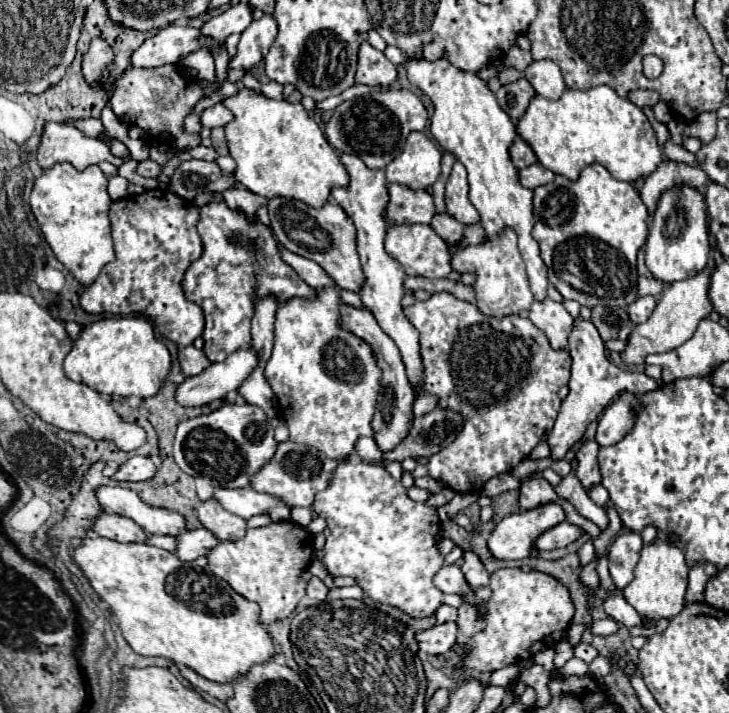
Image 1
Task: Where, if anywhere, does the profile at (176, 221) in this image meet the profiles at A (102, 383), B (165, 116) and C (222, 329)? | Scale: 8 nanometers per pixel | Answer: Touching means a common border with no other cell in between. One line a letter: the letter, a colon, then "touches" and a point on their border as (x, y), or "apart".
A: touches (143, 317)
B: apart
C: touches (185, 272)

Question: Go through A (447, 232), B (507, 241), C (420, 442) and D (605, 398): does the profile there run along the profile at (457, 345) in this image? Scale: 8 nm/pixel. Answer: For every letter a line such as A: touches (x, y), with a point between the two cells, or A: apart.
A: apart
B: touches (494, 315)
C: touches (457, 432)
D: touches (570, 365)

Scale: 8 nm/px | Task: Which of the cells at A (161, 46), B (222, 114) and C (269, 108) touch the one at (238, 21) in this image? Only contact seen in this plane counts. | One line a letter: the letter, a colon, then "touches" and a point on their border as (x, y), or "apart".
A: touches (207, 37)
B: apart
C: apart

